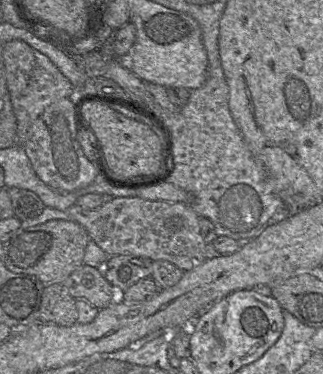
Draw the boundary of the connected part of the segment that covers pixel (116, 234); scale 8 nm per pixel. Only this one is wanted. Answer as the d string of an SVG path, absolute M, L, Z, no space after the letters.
M115 197L99 208L84 209L77 203L65 210L108 256L133 255L152 261L164 260L182 271L203 263L207 243L201 235L199 216L188 204Z

